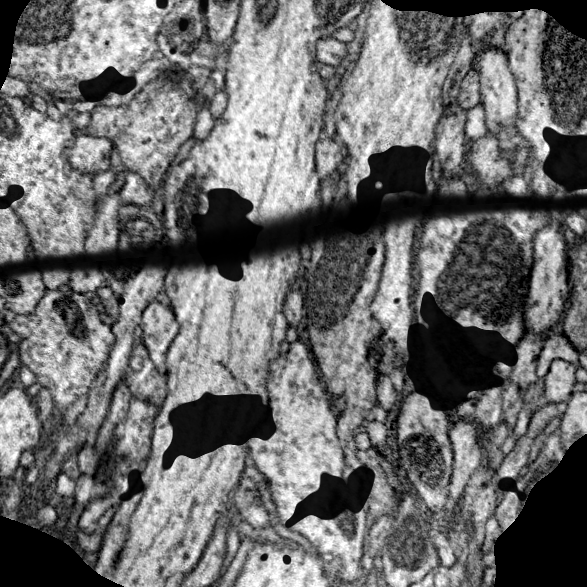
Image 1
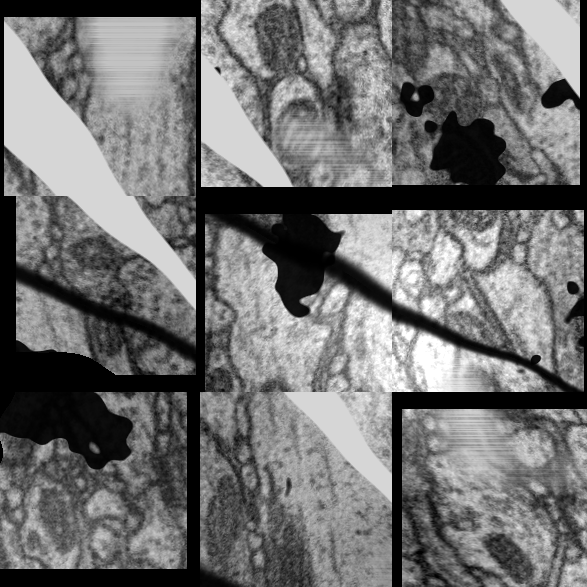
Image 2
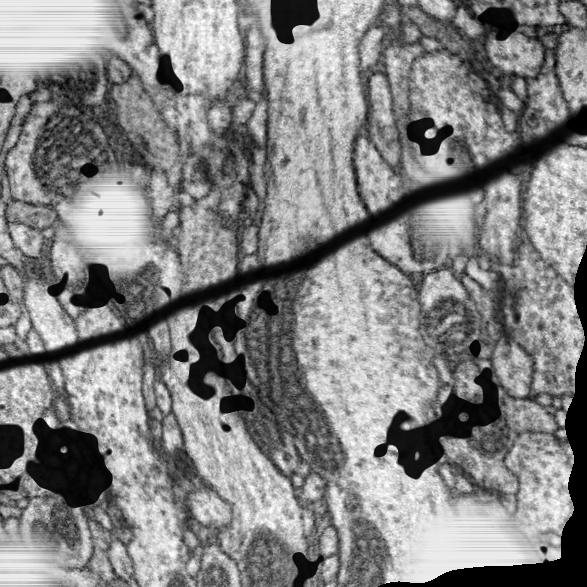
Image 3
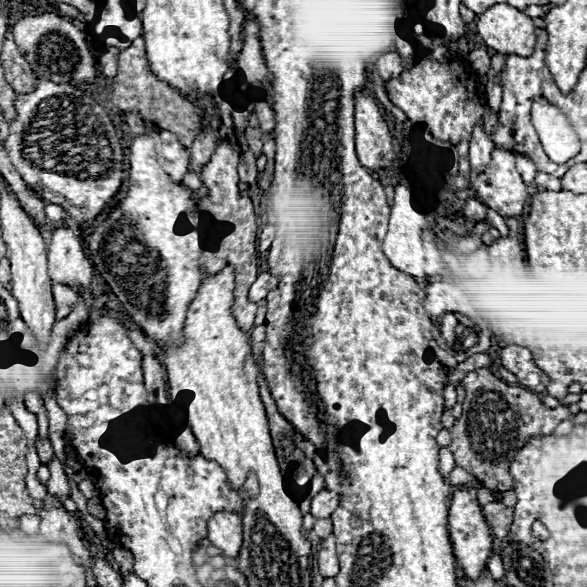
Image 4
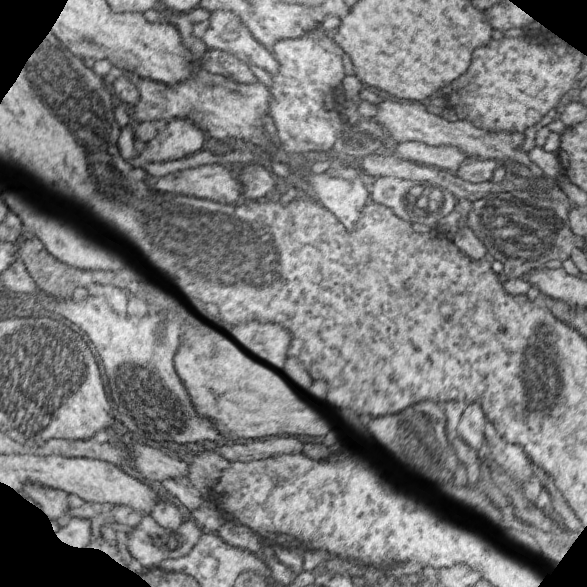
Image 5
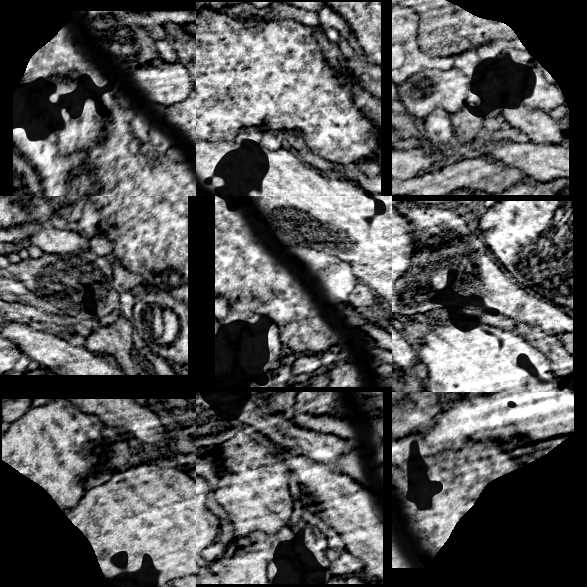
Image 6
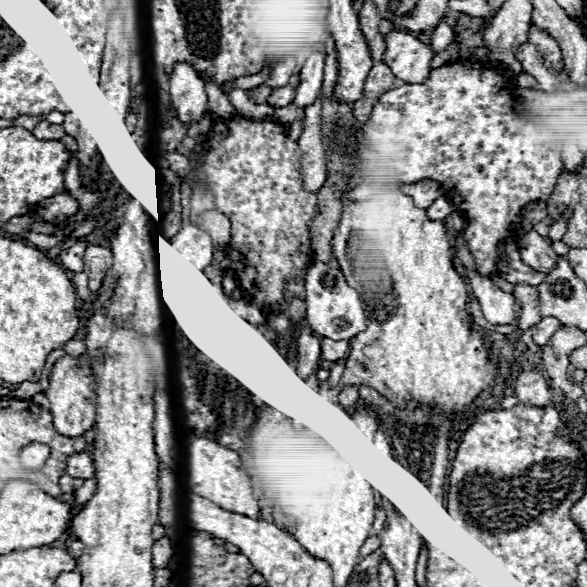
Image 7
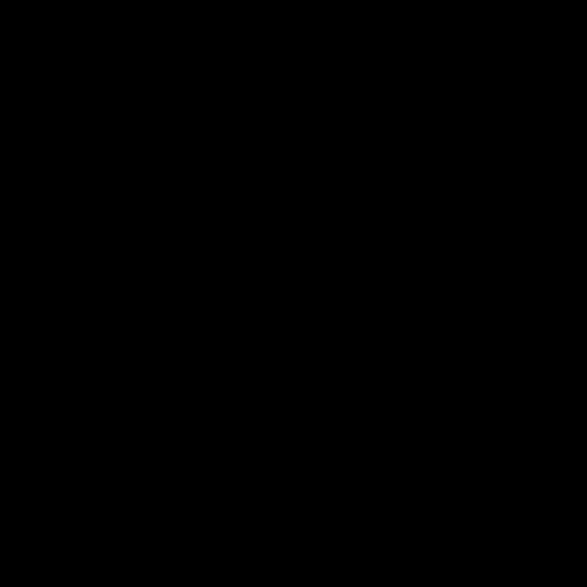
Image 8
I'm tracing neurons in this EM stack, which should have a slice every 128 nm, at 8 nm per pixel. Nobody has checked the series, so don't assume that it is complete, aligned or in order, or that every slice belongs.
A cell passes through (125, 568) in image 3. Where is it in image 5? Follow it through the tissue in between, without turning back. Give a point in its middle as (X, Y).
(462, 575)

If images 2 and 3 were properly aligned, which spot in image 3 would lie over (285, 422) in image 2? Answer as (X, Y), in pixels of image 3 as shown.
(300, 227)

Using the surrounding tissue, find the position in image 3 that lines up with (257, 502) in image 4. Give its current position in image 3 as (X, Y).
(244, 496)

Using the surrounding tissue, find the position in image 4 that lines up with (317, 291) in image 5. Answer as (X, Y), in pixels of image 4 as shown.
(322, 287)

